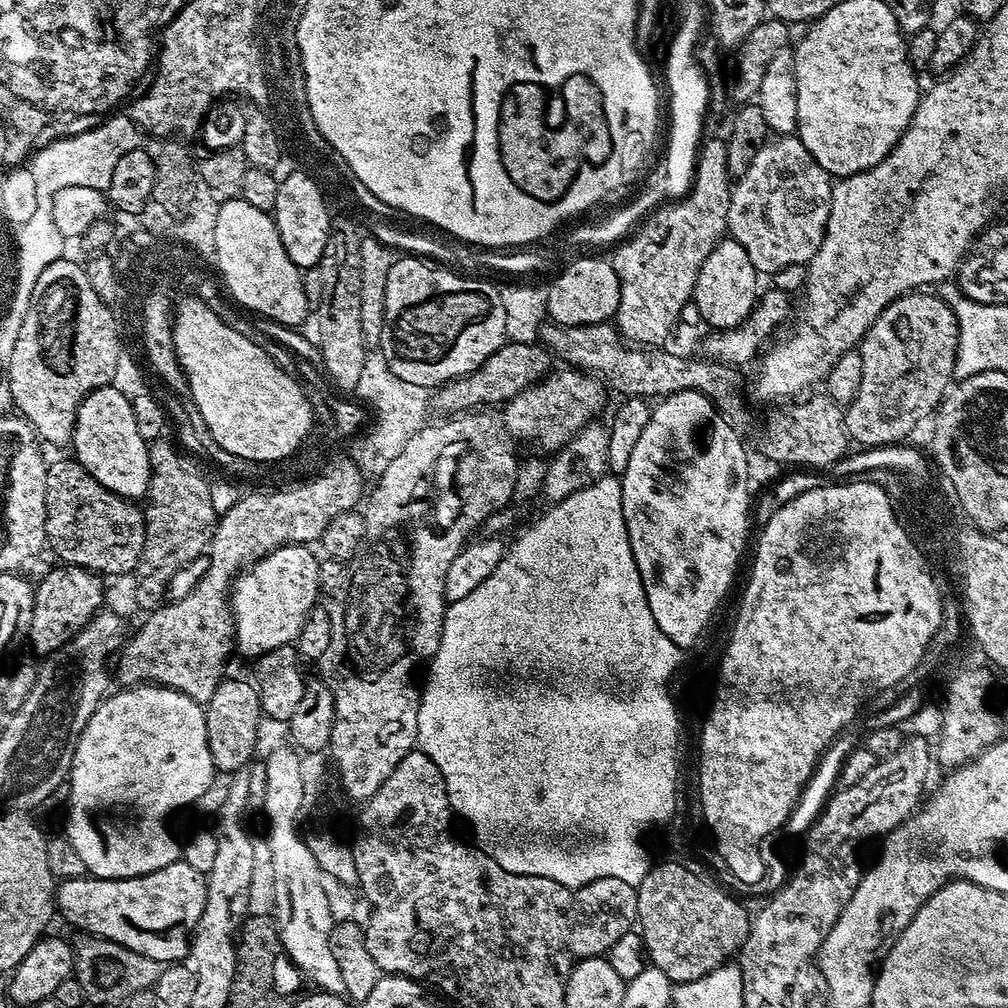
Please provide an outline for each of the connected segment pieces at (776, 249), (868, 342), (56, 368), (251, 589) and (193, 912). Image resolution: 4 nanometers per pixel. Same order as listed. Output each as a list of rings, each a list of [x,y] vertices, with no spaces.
[[[773,135],[765,140],[762,150],[754,154],[750,170],[739,173],[737,180],[740,181],[731,185],[727,235],[736,240],[742,250],[746,250],[757,273],[771,274],[782,270],[782,266],[807,264],[814,258],[814,254],[818,254],[818,246],[822,246],[822,238],[826,234],[830,218],[834,180],[826,170],[822,170],[822,166],[818,166],[818,162],[814,162],[810,150],[806,150],[799,136]]]
[[[931,291],[905,292],[890,302],[890,306],[878,314],[874,326],[870,326],[870,330],[866,330],[860,339],[858,350],[862,354],[862,382],[858,385],[858,394],[854,394],[852,401],[844,408],[844,425],[853,445],[869,449],[907,441],[907,436],[919,426],[920,419],[933,415],[934,409],[953,383],[958,322],[954,318],[954,310],[943,295],[931,296],[928,292]]]
[[[57,258],[53,264],[48,264],[47,266],[45,266],[44,268],[39,269],[39,271],[36,272],[36,276],[37,276],[37,282],[34,283],[34,290],[33,290],[33,296],[30,298],[30,302],[29,302],[29,309],[26,310],[26,316],[24,317],[24,319],[22,320],[22,326],[21,329],[18,330],[18,336],[17,336],[17,340],[14,342],[11,351],[9,351],[7,353],[6,356],[6,360],[8,360],[8,392],[10,395],[12,395],[12,400],[14,403],[16,403],[16,408],[15,411],[17,413],[19,413],[19,415],[21,417],[23,417],[23,419],[27,420],[29,424],[32,425],[32,430],[33,432],[36,433],[37,437],[39,437],[39,439],[41,441],[43,441],[43,443],[45,445],[48,444],[64,444],[67,445],[69,443],[69,441],[71,441],[72,439],[72,430],[74,428],[74,426],[76,425],[76,410],[78,408],[78,406],[82,403],[82,401],[87,398],[87,396],[89,396],[92,391],[94,391],[95,388],[106,388],[109,387],[109,385],[111,385],[113,383],[112,380],[115,378],[116,376],[116,367],[119,366],[120,364],[120,336],[121,336],[121,340],[122,340],[122,332],[120,334],[119,330],[116,329],[116,320],[114,317],[112,317],[112,312],[109,307],[109,305],[107,303],[105,303],[105,301],[100,300],[98,293],[95,292],[93,286],[91,285],[91,278],[88,274],[87,271],[85,271],[85,269],[83,267],[76,265],[74,261],[72,260],[64,260],[64,258]]]
[[[287,544],[257,560],[236,577],[230,589],[232,618],[236,621],[235,647],[251,658],[264,656],[283,644],[292,644],[306,614],[317,607],[320,596],[320,560],[311,547]]]
[[[184,859],[145,876],[125,880],[81,878],[59,881],[54,908],[85,933],[118,942],[157,962],[180,962],[189,955],[189,939],[206,904],[207,882]]]

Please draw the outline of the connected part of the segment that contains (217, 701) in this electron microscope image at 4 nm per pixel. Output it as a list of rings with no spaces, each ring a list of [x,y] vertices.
[[[225,678],[220,685],[210,694],[208,703],[203,705],[206,718],[206,742],[210,746],[210,758],[214,762],[217,773],[229,774],[245,767],[253,759],[252,751],[256,748],[256,731],[260,728],[262,713],[260,711],[260,699],[256,693],[255,683],[244,680],[231,680]]]

